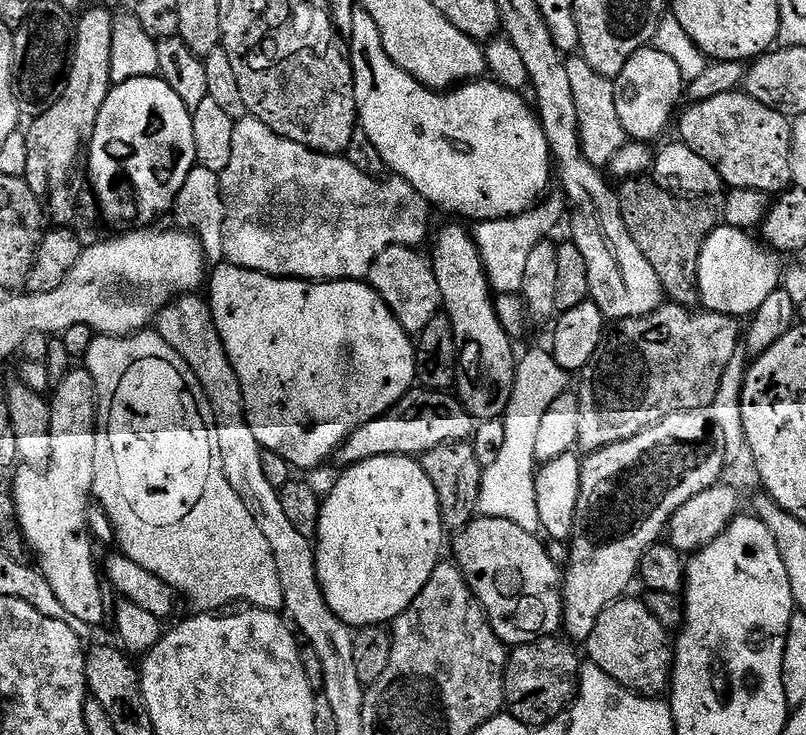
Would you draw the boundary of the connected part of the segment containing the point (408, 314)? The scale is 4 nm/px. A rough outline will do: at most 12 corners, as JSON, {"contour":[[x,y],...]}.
{"contour":[[390,246],[366,277],[408,333],[441,315],[429,257]]}

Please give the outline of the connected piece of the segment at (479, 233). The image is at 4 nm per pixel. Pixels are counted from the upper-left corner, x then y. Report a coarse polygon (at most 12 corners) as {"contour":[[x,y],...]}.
{"contour":[[550,196],[481,220],[474,239],[493,293],[523,293],[530,252],[566,216]]}

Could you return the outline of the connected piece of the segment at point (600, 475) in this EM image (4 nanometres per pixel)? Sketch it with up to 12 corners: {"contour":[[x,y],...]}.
{"contour":[[703,409],[589,452],[562,572],[588,641],[730,448]]}

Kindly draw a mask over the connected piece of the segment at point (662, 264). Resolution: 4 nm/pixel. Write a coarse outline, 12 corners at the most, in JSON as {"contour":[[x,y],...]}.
{"contour":[[621,183],[620,217],[665,293],[695,309],[707,203]]}

